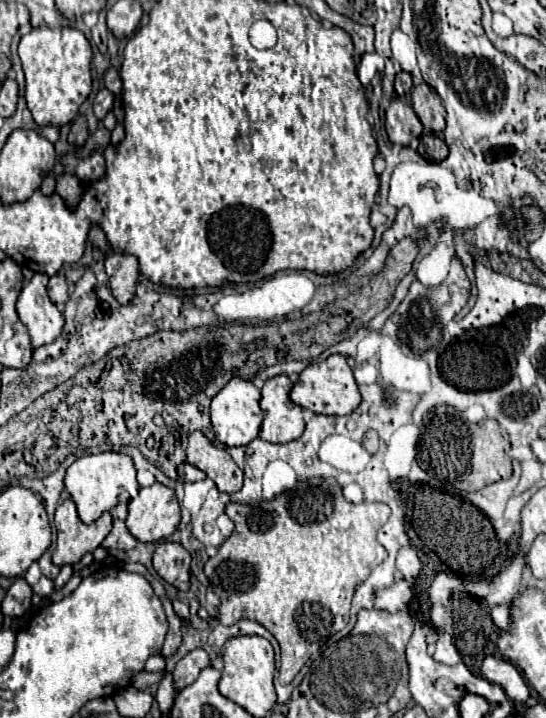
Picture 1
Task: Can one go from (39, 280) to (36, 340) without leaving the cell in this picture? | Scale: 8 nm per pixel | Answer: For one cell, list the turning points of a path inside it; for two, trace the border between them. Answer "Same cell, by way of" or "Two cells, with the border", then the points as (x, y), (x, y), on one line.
Same cell, by way of (30, 307), (34, 327)

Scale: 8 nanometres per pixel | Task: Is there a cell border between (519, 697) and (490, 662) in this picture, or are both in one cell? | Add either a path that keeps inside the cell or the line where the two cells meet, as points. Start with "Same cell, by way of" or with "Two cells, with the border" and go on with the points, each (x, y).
Same cell, by way of (510, 675)

